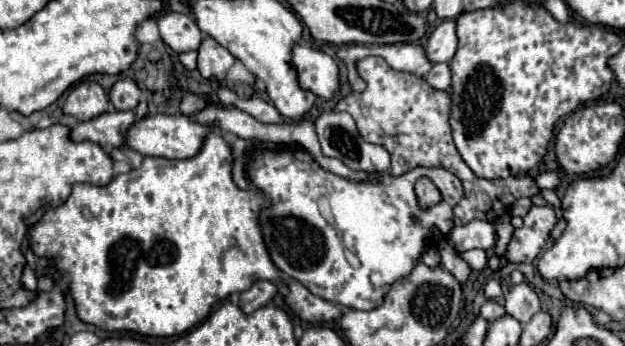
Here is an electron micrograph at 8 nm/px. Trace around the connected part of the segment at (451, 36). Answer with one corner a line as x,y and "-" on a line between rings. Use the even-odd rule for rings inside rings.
444,20
428,36
428,42
424,46
424,52
426,52
426,58
432,64
450,62
452,56
456,54
456,46
458,46
456,22
454,20

